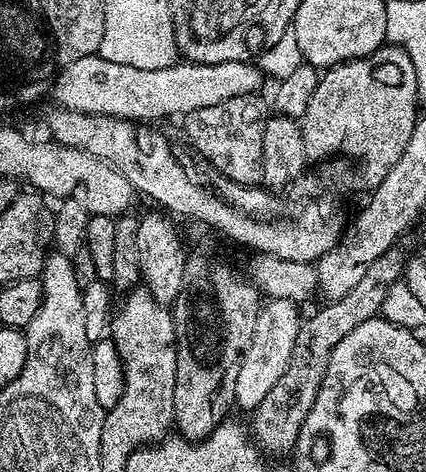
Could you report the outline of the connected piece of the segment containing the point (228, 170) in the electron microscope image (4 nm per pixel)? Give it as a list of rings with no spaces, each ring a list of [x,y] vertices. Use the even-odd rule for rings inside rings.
[[[241,95],[237,99],[225,99],[225,103],[216,103],[214,107],[201,107],[201,111],[193,111],[182,118],[181,124],[195,149],[200,149],[207,156],[215,173],[224,173],[234,181],[259,183],[263,180],[261,171],[261,131],[265,120],[263,105],[255,95]]]

